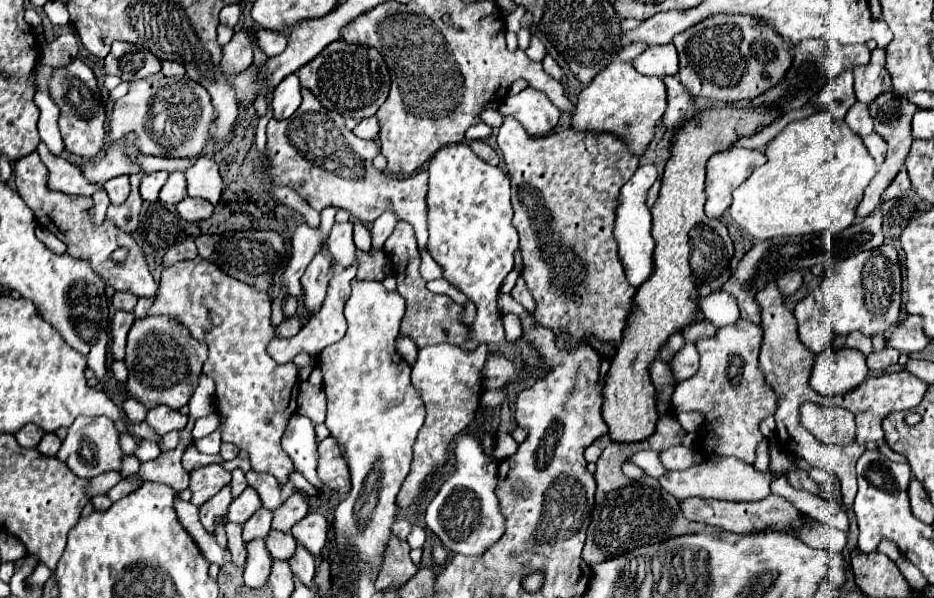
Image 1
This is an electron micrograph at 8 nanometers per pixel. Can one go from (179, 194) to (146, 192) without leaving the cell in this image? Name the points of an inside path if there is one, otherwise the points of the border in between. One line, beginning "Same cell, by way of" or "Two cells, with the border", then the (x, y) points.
Two cells, with the border (159, 200), (161, 189), (163, 188), (163, 185), (165, 185), (165, 183), (167, 182), (167, 179), (169, 178), (170, 174)

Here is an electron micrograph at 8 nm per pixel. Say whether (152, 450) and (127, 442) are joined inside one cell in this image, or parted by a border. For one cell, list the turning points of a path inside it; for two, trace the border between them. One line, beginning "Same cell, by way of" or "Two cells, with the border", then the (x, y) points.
Two cells, with the border (134, 454), (139, 447), (138, 440)

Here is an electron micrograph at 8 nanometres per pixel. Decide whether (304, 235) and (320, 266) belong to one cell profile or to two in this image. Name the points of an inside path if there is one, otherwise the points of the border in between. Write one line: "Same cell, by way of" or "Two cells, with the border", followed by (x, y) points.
Two cells, with the border (302, 295), (300, 278), (307, 270), (313, 257), (323, 250)

